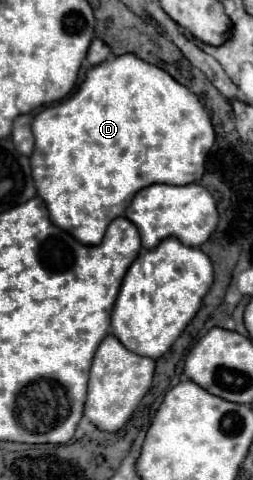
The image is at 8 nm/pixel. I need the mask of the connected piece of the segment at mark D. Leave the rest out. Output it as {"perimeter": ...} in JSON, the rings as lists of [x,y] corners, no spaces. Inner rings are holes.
{"perimeter":[[[128,53],[128,55],[120,55],[120,57],[112,57],[112,59],[106,59],[106,63],[100,63],[98,67],[92,67],[88,73],[86,73],[86,79],[84,83],[78,87],[78,91],[70,97],[70,99],[64,99],[60,103],[54,103],[54,105],[48,105],[46,109],[42,109],[36,117],[34,117],[34,125],[32,125],[32,133],[34,133],[34,139],[36,139],[36,145],[34,145],[34,153],[30,155],[30,163],[32,163],[32,175],[34,175],[34,183],[36,183],[36,191],[38,195],[46,201],[46,207],[48,207],[48,213],[50,213],[50,221],[72,233],[82,245],[98,245],[104,237],[104,231],[108,227],[108,223],[120,215],[124,215],[126,207],[130,205],[132,197],[142,189],[142,187],[148,187],[148,185],[154,185],[154,183],[168,183],[168,185],[188,185],[188,183],[196,183],[200,181],[200,177],[204,175],[204,165],[206,165],[206,155],[210,151],[210,147],[214,145],[214,129],[212,129],[212,123],[210,123],[210,115],[208,111],[202,107],[200,99],[184,85],[180,85],[176,79],[172,79],[164,69],[156,67],[156,65],[150,65],[146,61],[142,61],[140,57]]]}

